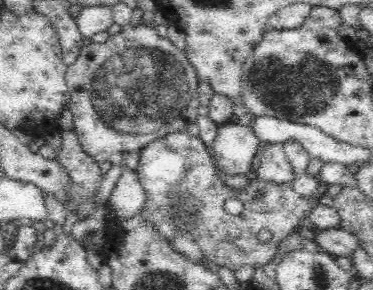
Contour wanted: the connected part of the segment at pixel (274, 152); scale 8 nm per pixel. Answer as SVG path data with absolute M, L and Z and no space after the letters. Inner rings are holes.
M265 143L259 167L256 170L257 179L285 185L285 182L295 180L293 165L284 151L284 143Z

